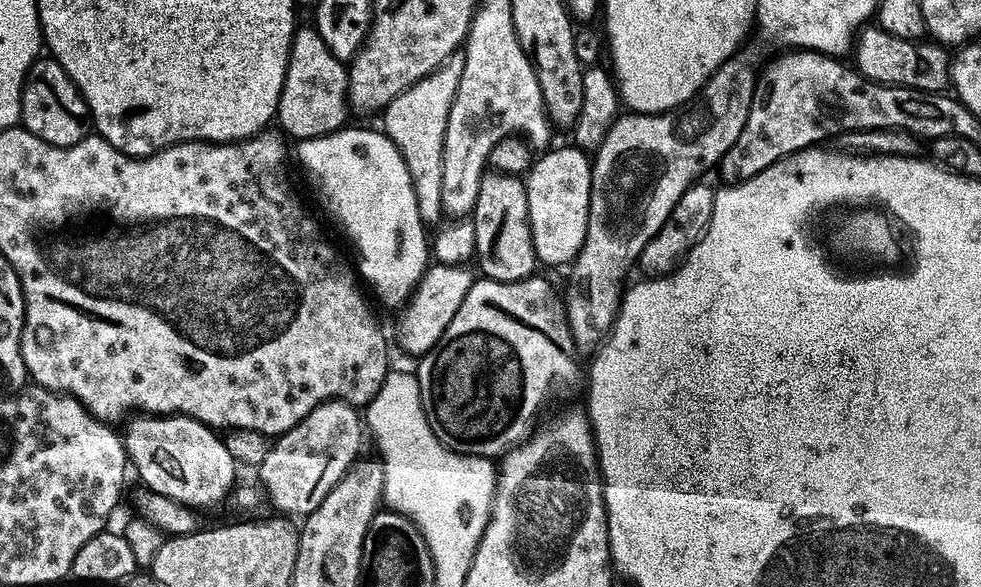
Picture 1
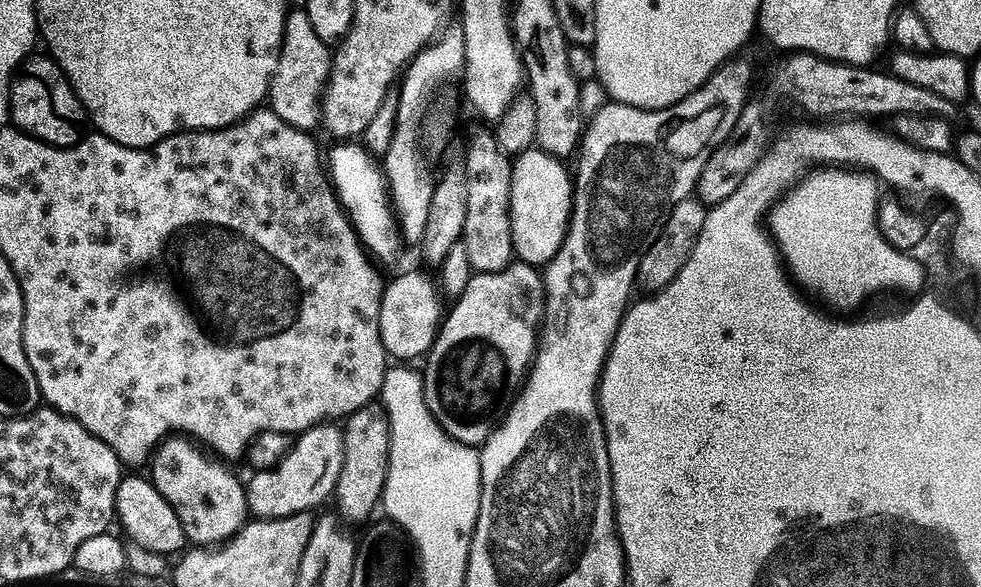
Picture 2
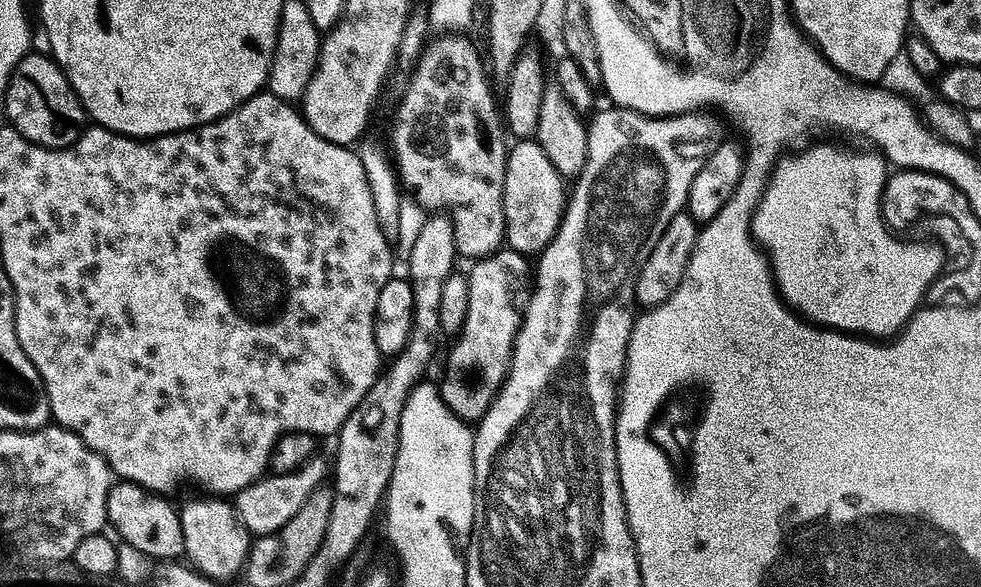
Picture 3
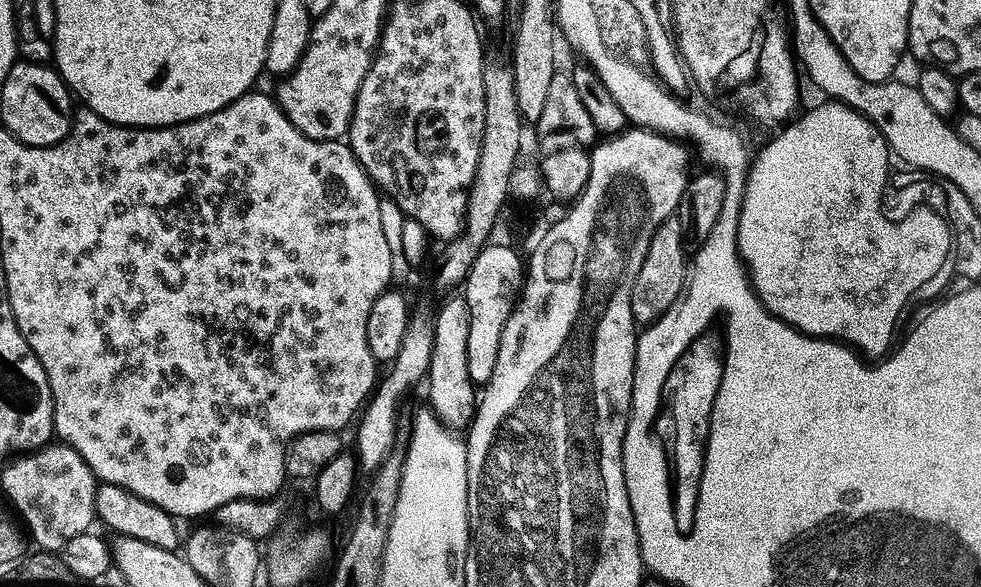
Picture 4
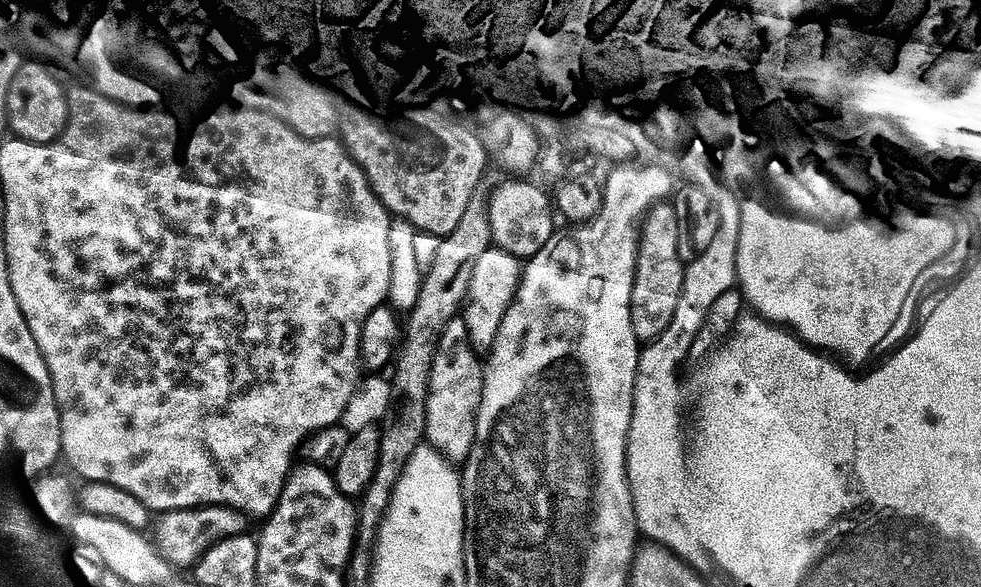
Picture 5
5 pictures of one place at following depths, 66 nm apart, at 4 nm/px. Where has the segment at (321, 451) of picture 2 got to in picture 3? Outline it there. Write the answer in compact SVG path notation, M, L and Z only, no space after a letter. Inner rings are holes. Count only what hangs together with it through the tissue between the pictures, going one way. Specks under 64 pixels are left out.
M320 458L308 460L296 472L285 476L269 474L257 484L251 484L246 490L236 492L234 507L236 517L240 519L245 530L253 537L275 536L283 533L284 527L294 519L298 510L310 502L310 494L314 494L319 488L325 487L326 479L330 476L330 464Z

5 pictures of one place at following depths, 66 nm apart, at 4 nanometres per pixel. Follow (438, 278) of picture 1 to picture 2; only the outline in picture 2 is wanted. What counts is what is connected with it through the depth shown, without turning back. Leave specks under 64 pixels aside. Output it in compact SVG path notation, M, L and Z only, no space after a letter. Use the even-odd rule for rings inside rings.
M406 272L387 283L379 308L379 333L391 359L408 364L431 351L444 318L440 300L437 283L422 272Z

